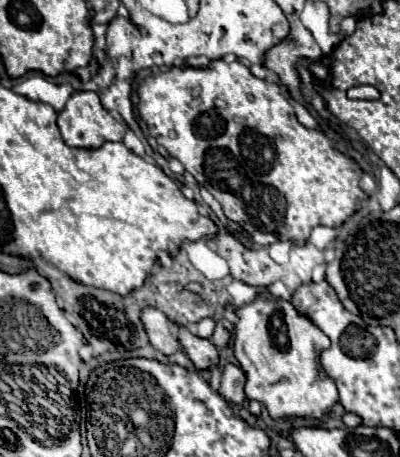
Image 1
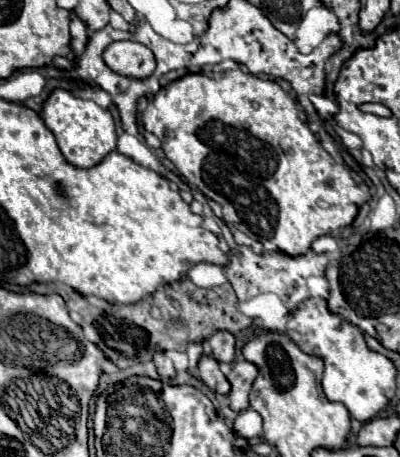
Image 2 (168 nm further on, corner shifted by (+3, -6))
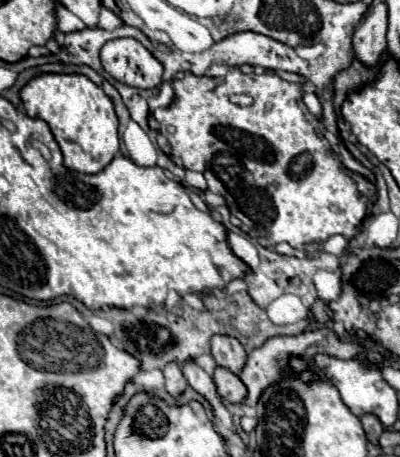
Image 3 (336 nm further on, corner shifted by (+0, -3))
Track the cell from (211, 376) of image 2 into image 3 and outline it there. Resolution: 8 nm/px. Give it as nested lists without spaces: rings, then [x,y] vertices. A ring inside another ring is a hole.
[[[216,366],[214,370],[214,384],[218,388],[218,394],[234,404],[242,402],[246,396],[246,386],[240,382],[240,378],[232,372],[228,372],[226,368]]]

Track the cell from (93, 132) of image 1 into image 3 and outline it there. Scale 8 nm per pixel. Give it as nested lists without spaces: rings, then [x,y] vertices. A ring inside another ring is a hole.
[[[42,74],[30,80],[20,90],[24,110],[30,118],[42,118],[48,122],[56,142],[62,148],[64,166],[68,170],[96,174],[100,172],[118,152],[118,118],[110,98],[90,82],[86,76],[78,74]]]

